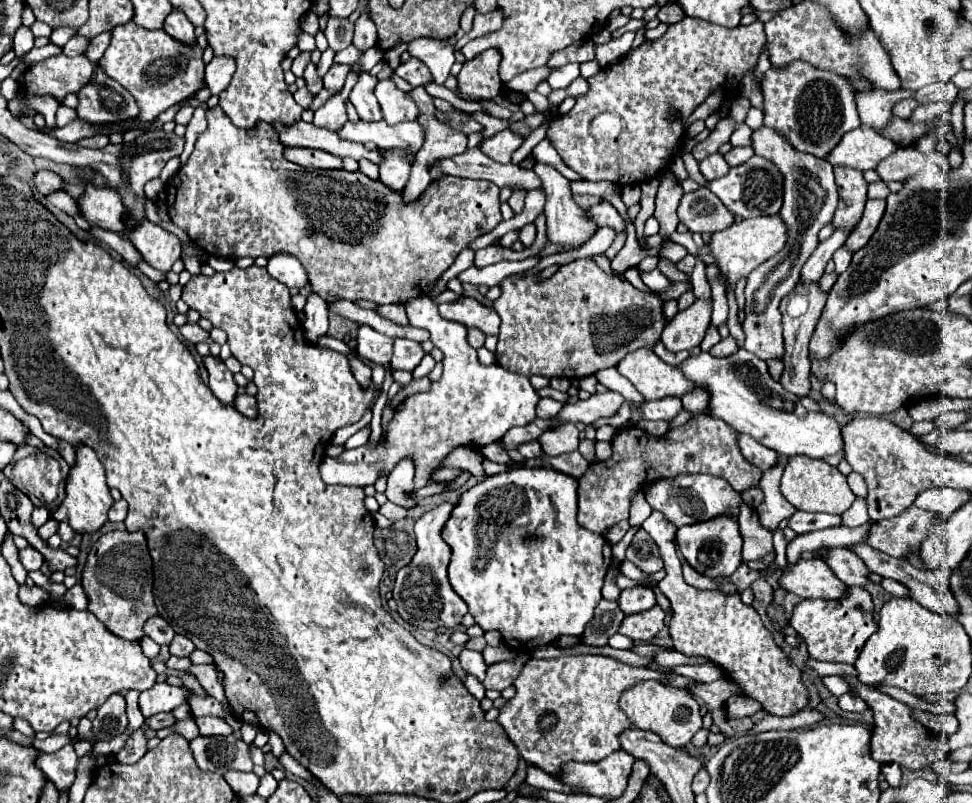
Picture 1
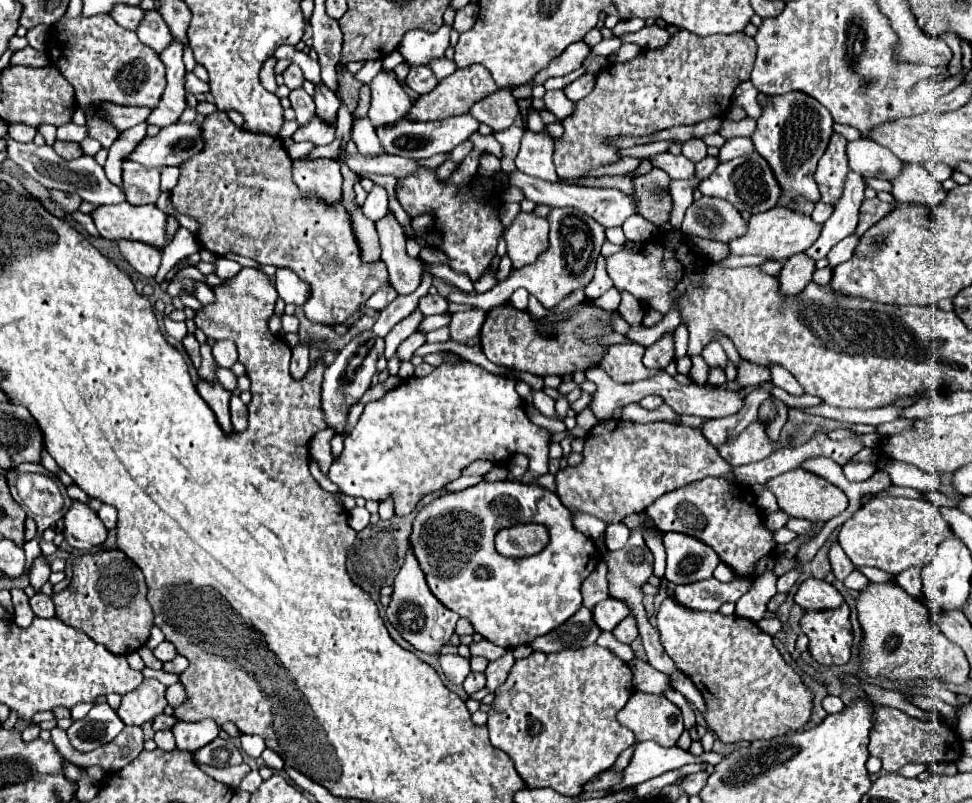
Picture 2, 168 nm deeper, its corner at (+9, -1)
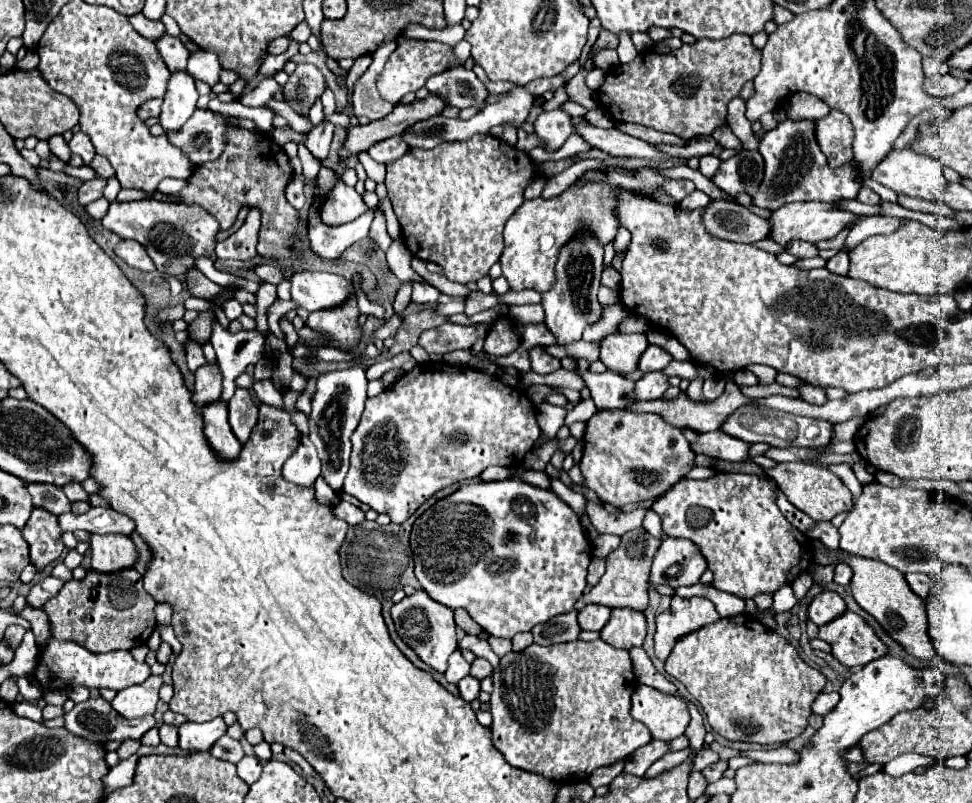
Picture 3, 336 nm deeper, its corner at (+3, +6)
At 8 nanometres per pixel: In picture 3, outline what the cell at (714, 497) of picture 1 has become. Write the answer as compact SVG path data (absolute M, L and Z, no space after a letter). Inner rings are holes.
M718 472L708 480L684 478L676 482L674 488L668 490L658 502L654 502L652 510L662 518L662 530L668 538L688 538L696 544L696 548L700 548L700 554L708 560L708 570L714 574L714 588L744 600L764 592L774 594L778 588L792 584L814 560L812 542L784 518L776 504L776 488L766 476Z

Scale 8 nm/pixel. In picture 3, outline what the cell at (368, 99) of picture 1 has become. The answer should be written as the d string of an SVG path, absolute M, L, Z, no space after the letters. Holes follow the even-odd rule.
M388 138L382 140L380 144L374 144L368 154L382 164L390 164L392 160L398 160L400 156L404 156L404 152L408 152L408 144L404 144L404 140L400 138Z

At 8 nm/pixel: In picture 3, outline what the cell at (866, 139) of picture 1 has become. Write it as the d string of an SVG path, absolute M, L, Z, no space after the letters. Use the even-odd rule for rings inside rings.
M896 150L890 152L872 172L872 180L878 184L894 190L896 194L912 196L912 198L922 198L922 200L932 200L932 202L944 202L944 188L946 188L946 178L942 174L942 164L930 156L916 154L914 150Z

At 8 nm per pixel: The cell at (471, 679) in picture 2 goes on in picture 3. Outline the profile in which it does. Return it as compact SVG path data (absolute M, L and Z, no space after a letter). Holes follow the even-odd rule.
M466 676L458 682L458 692L460 692L460 698L466 700L466 702L472 702L478 698L478 692L480 692L480 682L472 676Z

